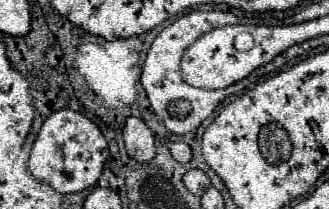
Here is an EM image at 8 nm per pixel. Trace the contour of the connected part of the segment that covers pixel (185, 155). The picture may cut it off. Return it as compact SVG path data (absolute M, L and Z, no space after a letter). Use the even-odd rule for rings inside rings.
M174 142L170 146L170 152L172 152L174 160L178 160L178 162L190 162L192 160L192 148L186 142Z

